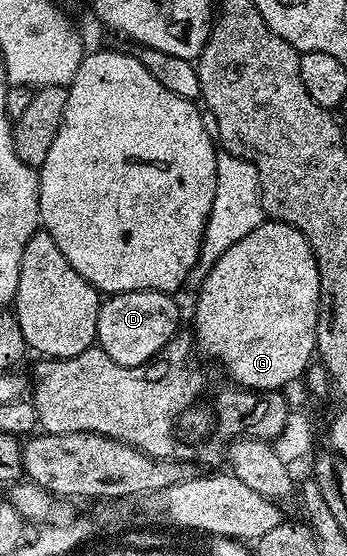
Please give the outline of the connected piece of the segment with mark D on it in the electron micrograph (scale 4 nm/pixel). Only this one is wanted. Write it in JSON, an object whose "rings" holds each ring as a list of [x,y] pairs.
{"rings":[[[123,291],[121,295],[108,295],[100,304],[96,343],[111,359],[118,361],[118,365],[137,367],[149,363],[181,330],[180,307],[172,299],[175,298],[163,291]]]}

